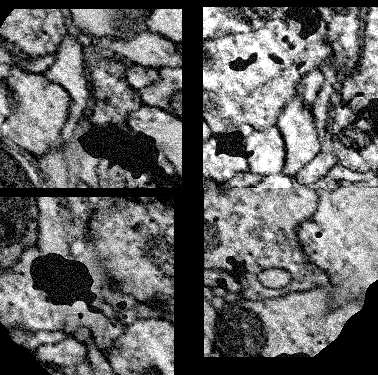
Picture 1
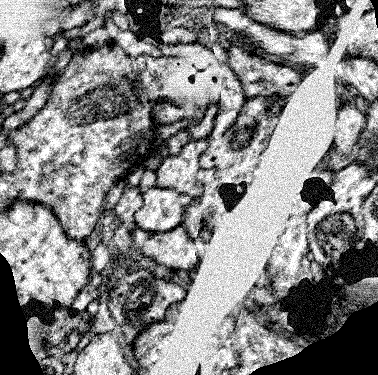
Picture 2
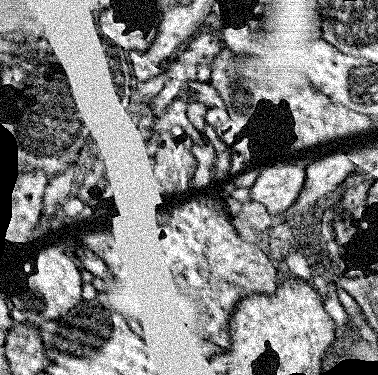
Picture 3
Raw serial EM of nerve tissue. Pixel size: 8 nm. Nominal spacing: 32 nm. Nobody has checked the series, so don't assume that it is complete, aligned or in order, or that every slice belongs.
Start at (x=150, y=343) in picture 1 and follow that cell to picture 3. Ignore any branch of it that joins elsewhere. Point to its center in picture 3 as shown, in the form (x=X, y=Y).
(x=42, y=281)

